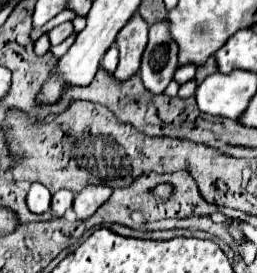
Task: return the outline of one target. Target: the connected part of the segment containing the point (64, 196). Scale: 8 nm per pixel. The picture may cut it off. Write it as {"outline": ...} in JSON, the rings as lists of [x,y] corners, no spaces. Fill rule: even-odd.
{"outline":[[[58,190],[54,196],[52,196],[52,210],[58,214],[58,216],[64,216],[64,212],[72,206],[74,202],[74,194],[70,190]]]}

